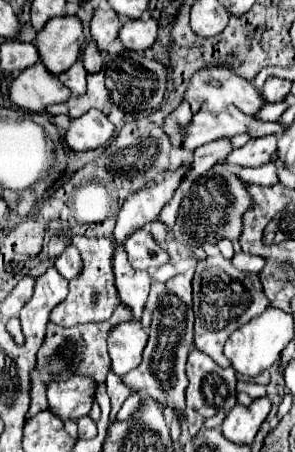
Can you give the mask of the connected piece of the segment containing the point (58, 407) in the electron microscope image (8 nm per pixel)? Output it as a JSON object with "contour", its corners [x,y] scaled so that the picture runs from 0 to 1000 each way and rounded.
{"contour":[[[254,825],[220,843],[166,843],[166,909],[207,931],[261,931],[308,909],[308,896],[322,887],[322,856],[329,847],[315,843],[315,834],[275,825]]]}

